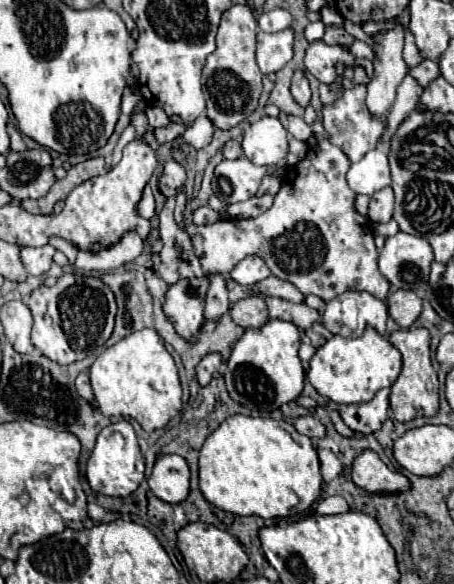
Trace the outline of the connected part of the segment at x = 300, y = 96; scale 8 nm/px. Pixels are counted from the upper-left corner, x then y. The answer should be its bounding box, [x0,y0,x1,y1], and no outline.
[291,72,311,106]

